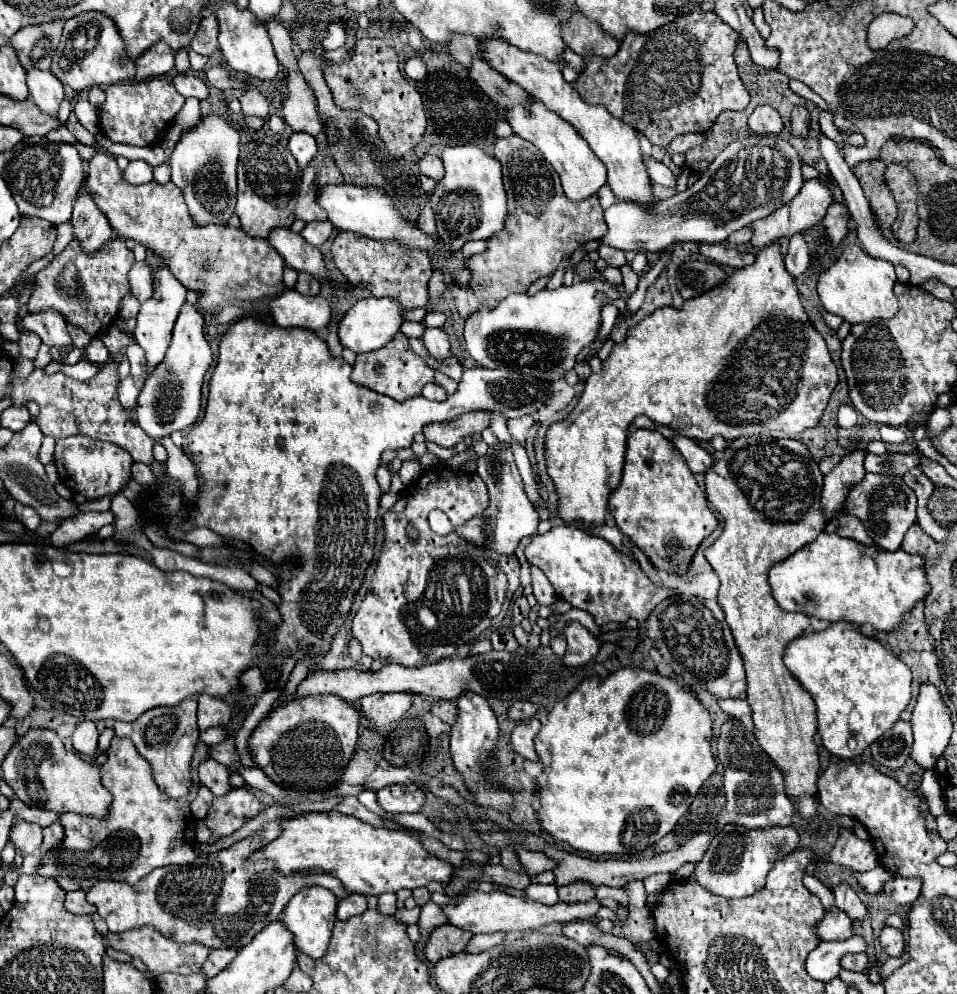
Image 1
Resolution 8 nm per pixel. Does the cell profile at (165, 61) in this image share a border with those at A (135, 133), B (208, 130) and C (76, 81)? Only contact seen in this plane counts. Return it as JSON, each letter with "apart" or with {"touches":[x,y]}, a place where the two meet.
{"A":{"touches":[148,78]},"B":"apart","C":{"touches":[133,70]}}

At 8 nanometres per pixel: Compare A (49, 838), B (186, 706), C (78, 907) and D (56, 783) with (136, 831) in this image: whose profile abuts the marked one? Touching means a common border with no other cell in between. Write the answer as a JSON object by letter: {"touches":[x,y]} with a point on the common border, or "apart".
{"A":{"touches":[59,842]},"B":{"touches":[148,764]},"C":{"touches":[76,889]},"D":{"touches":[108,809]}}

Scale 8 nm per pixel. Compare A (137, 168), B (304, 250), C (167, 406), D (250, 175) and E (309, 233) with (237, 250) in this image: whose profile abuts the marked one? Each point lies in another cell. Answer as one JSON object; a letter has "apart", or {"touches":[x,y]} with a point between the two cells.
{"A":{"touches":[132,183]},"B":{"touches":[276,251]},"C":{"touches":[200,311]},"D":{"touches":[252,236]},"E":"apart"}

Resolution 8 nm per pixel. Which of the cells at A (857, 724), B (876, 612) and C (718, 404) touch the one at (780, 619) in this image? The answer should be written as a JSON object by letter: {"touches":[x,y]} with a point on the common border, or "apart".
{"A":{"touches":[801,686]},"B":{"touches":[780,562]},"C":{"touches":[763,436]}}

